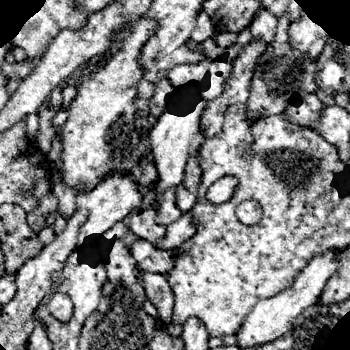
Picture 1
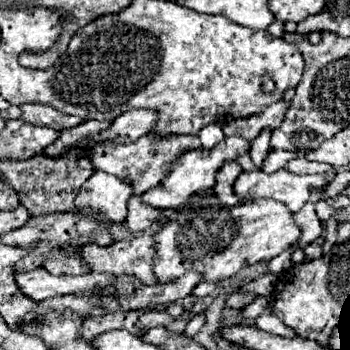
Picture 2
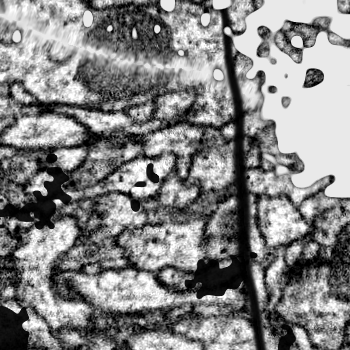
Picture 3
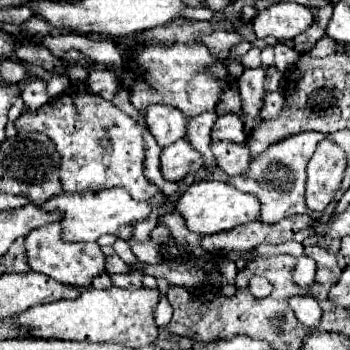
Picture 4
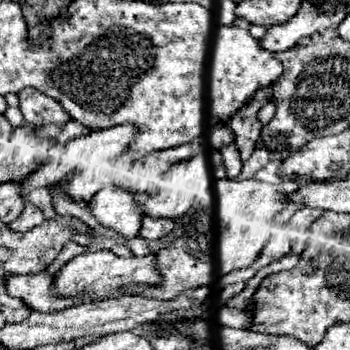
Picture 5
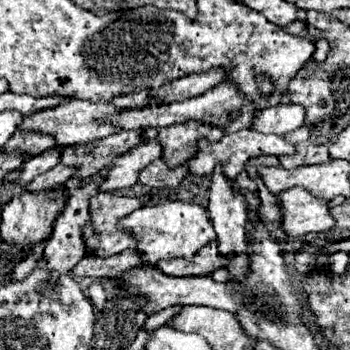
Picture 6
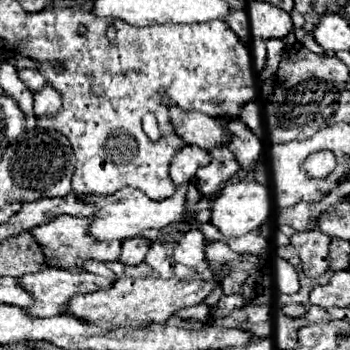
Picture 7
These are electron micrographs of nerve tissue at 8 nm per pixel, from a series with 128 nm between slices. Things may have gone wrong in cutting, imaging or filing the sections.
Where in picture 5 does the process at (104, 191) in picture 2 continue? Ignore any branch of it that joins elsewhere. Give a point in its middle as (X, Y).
(114, 210)

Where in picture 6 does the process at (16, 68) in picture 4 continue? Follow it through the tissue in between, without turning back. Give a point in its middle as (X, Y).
(223, 107)

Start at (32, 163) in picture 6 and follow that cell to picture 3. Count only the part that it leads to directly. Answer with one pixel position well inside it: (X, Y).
(70, 159)

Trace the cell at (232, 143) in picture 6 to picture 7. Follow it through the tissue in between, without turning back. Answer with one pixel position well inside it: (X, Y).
(125, 215)

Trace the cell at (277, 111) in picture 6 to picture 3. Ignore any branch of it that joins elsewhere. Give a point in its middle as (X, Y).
(250, 126)

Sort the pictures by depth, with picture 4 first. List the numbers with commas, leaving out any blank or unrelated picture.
4, 7, 1, 5, 2, 3, 6

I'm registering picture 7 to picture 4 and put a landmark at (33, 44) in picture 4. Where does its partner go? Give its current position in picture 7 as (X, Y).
(47, 42)

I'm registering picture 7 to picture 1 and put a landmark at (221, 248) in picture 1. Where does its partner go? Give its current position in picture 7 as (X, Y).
(206, 89)

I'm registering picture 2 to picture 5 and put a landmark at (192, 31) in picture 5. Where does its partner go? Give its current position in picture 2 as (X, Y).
(178, 36)

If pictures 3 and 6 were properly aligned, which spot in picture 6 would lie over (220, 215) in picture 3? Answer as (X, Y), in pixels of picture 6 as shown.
(196, 216)

